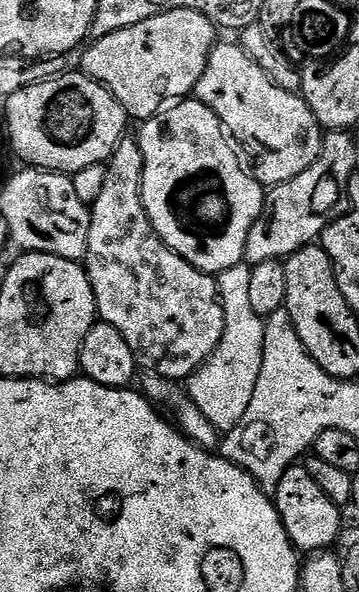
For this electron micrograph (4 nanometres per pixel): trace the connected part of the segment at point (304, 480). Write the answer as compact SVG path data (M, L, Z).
M293 466L282 474L282 482L278 482L274 489L274 503L282 518L282 526L286 526L286 534L297 553L319 554L331 549L339 541L342 531L341 505L326 498L326 490L322 490L322 486L310 478L304 467Z

